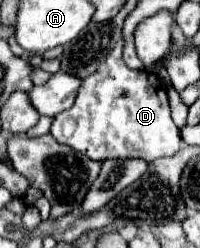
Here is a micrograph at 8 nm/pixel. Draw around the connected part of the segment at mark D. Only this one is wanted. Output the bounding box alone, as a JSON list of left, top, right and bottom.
[50,39,182,161]

